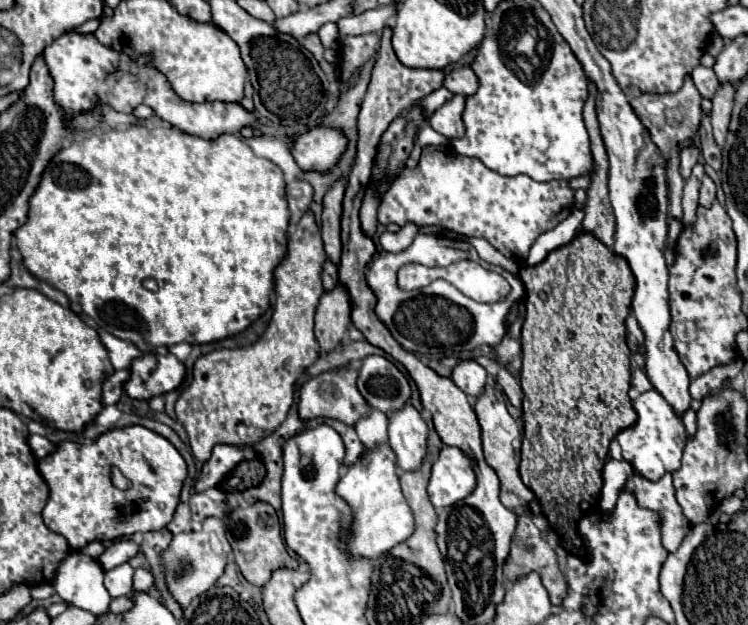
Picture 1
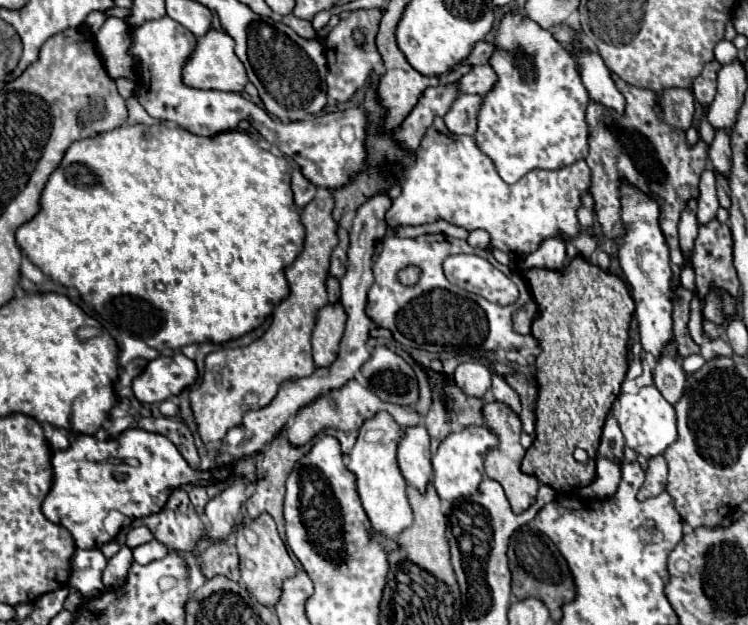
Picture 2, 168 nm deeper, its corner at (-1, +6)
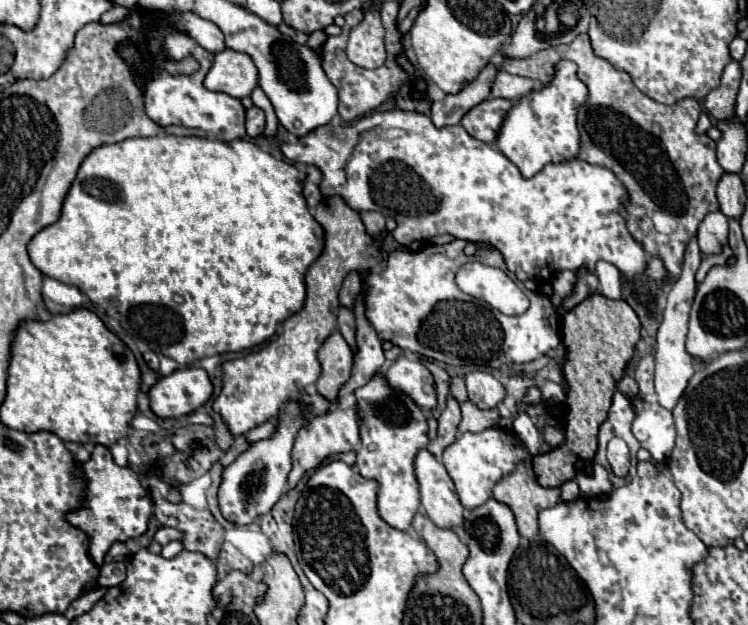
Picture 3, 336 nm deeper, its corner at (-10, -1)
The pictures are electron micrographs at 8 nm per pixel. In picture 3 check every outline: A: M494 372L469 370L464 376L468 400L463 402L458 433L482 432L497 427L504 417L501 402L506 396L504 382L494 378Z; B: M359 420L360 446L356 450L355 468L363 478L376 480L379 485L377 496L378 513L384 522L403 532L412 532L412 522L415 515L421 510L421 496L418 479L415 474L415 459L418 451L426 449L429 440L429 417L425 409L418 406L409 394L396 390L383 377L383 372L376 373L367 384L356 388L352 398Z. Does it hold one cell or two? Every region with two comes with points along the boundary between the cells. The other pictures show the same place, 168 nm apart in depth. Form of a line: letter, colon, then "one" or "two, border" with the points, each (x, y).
A: two, border (468, 399), (481, 409), (499, 408)
B: one

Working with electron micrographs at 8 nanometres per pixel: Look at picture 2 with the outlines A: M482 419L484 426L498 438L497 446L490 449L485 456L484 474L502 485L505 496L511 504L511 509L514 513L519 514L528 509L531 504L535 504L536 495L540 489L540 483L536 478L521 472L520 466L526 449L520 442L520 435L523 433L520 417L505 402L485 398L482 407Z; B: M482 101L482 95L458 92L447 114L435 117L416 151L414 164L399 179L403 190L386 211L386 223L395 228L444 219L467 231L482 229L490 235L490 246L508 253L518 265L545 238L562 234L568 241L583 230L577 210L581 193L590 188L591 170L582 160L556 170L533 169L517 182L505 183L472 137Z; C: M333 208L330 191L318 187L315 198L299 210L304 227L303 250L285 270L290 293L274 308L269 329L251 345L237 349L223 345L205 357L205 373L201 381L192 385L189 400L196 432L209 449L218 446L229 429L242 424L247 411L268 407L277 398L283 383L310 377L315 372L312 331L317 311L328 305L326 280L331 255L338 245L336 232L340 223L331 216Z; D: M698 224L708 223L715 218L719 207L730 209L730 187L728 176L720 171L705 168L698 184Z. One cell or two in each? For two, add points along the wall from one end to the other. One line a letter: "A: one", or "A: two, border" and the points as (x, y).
A: one
B: two, border (442, 117), (444, 125), (454, 134), (468, 134), (471, 136)
C: one
D: two, border (714, 170), (715, 192), (720, 206)

